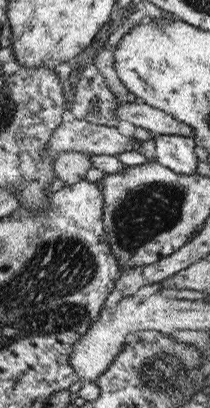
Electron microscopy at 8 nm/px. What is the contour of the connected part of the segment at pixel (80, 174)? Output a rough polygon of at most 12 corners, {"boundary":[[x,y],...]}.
{"boundary":[[88,153],[56,154],[54,173],[66,186],[84,179],[92,167]]}

